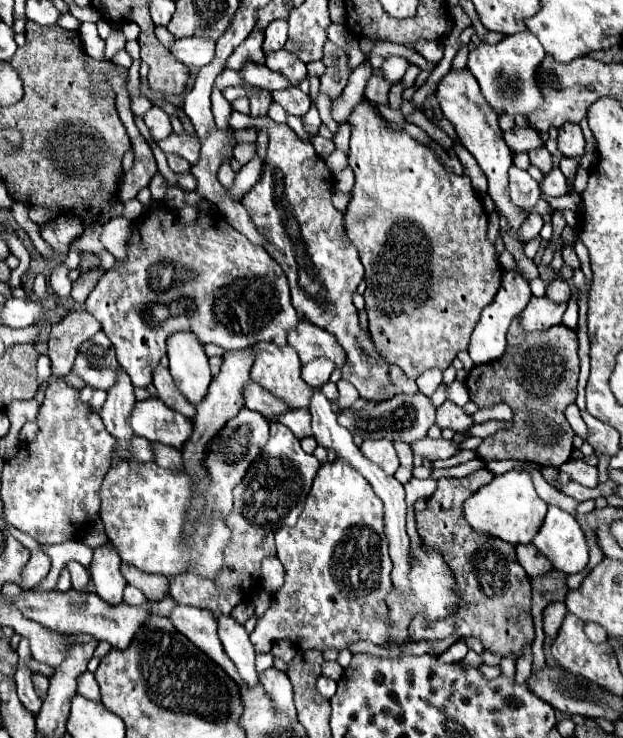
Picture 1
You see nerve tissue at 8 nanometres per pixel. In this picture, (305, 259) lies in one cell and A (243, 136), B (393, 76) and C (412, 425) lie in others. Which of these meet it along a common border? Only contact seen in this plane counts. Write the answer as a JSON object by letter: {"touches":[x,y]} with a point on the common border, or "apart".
{"A":{"touches":[243,128]},"B":"apart","C":{"touches":[387,398]}}

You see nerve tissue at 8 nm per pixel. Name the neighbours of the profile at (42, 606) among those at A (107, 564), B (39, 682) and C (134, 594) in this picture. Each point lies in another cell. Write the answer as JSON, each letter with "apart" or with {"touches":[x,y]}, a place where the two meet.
{"A":{"touches":[106,600]},"B":"apart","C":{"touches":[135,605]}}

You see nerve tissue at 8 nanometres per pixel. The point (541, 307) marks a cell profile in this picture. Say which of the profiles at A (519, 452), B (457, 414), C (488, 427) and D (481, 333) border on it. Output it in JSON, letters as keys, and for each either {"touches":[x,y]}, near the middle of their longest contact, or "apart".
{"A":{"touches":[535,330]},"B":"apart","C":"apart","D":{"touches":[525,306]}}

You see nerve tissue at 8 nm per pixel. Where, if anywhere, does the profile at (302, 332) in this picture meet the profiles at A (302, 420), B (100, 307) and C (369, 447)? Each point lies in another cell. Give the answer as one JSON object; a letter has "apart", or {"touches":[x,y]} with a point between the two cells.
{"A":"apart","B":{"touches":[292,329]},"C":"apart"}

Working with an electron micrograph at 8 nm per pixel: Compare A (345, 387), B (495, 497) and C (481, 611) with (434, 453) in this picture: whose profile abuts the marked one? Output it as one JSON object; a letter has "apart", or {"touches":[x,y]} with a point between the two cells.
{"A":"apart","B":"apart","C":"apart"}

